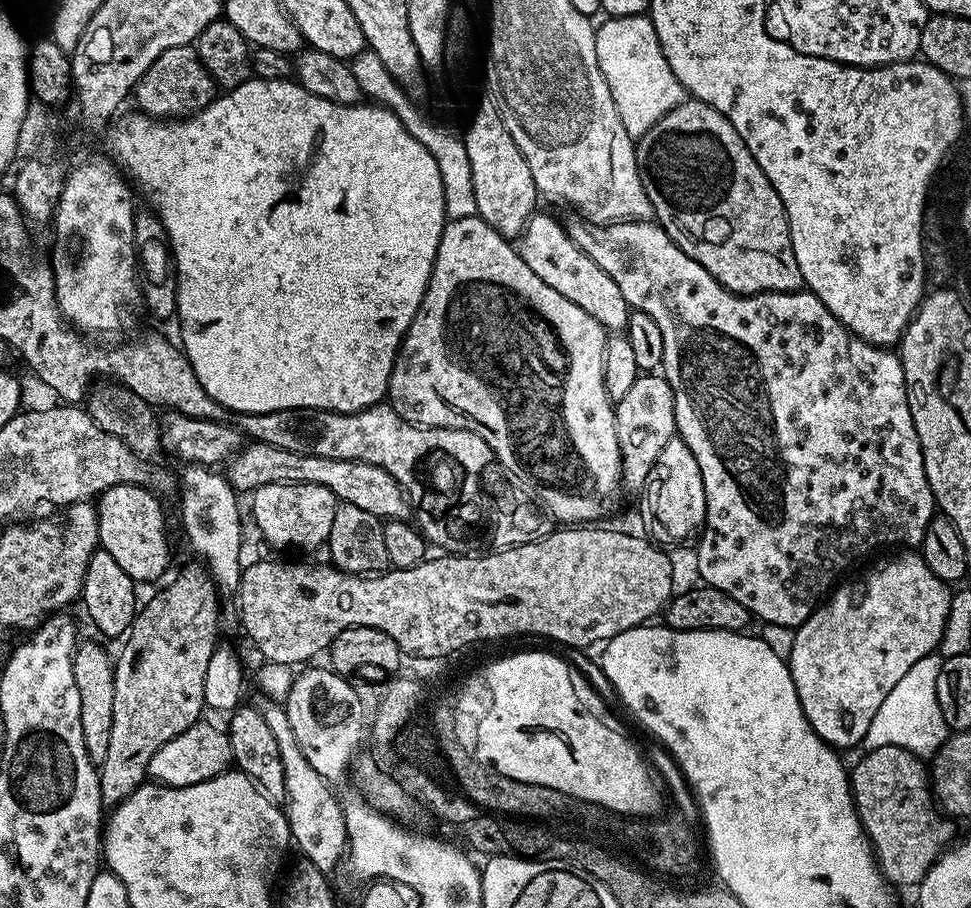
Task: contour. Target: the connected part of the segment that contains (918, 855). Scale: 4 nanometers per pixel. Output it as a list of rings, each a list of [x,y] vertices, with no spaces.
[[[878,746],[863,754],[865,756],[850,768],[852,800],[856,803],[860,824],[868,835],[869,843],[872,844],[872,854],[876,858],[876,864],[889,885],[919,885],[940,857],[940,853],[953,843],[953,821],[942,815],[932,795],[929,769],[921,757],[898,746]]]

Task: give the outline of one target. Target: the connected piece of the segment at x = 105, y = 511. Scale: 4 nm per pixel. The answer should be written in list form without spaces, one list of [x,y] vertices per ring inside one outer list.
[[[138,484],[114,485],[105,492],[101,492],[98,497],[98,511],[100,513],[100,548],[110,554],[110,558],[114,558],[114,562],[118,562],[118,566],[122,566],[122,570],[126,570],[126,574],[130,574],[130,578],[137,582],[143,580],[156,580],[168,568],[168,536],[164,533],[164,512],[160,509],[160,504],[151,496],[147,487]]]

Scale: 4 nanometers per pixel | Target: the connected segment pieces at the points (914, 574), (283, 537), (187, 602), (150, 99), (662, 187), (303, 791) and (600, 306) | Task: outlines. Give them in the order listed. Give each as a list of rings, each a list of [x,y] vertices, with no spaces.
[[[912,550],[901,552],[904,552],[901,556],[870,569],[861,584],[856,580],[841,583],[830,599],[821,603],[808,621],[794,631],[794,646],[786,659],[798,690],[798,702],[818,738],[837,750],[863,745],[866,730],[870,730],[870,722],[874,722],[874,714],[878,714],[878,706],[882,706],[886,694],[898,686],[898,678],[918,658],[931,656],[939,649],[946,630],[953,589],[926,566],[923,555]]]
[[[271,484],[251,493],[252,520],[256,528],[276,548],[311,550],[318,542],[328,541],[338,503],[326,486],[317,484]]]
[[[201,563],[186,565],[180,574],[173,578],[157,596],[152,596],[148,600],[148,605],[141,607],[136,613],[136,619],[132,622],[132,627],[126,633],[126,639],[123,641],[124,649],[117,655],[114,660],[114,723],[110,726],[110,750],[106,754],[104,763],[99,765],[100,773],[100,802],[105,809],[112,810],[117,805],[123,803],[135,788],[139,788],[145,783],[148,776],[148,767],[150,766],[150,758],[154,758],[154,754],[158,754],[158,750],[162,750],[162,746],[166,746],[166,742],[170,742],[170,738],[174,738],[178,734],[182,734],[182,730],[186,730],[192,724],[197,723],[201,719],[200,711],[205,711],[205,702],[203,698],[203,687],[205,685],[206,670],[209,669],[211,655],[214,654],[218,639],[216,635],[220,632],[220,599],[221,593],[216,587],[216,583],[212,577],[208,575],[207,569]]]
[[[193,45],[174,46],[158,58],[142,74],[142,78],[136,83],[134,89],[134,101],[141,113],[145,116],[157,118],[183,118],[185,116],[195,116],[207,104],[211,104],[218,95],[218,85],[216,79],[209,74],[206,66],[200,60],[200,55]]]
[[[685,99],[684,103],[674,106],[674,110],[670,110],[661,120],[654,122],[654,126],[650,126],[650,130],[646,130],[646,134],[635,141],[635,145],[636,165],[642,178],[642,190],[646,190],[646,198],[650,198],[655,223],[659,224],[666,235],[683,252],[690,254],[690,258],[694,258],[694,262],[698,262],[698,266],[707,270],[722,287],[736,292],[740,296],[753,296],[759,292],[799,292],[804,288],[802,270],[798,270],[798,258],[794,258],[788,215],[784,209],[782,198],[778,198],[778,190],[774,190],[770,178],[766,178],[766,174],[762,174],[762,166],[758,166],[758,162],[754,162],[754,154],[750,154],[750,150],[744,139],[738,134],[738,130],[734,130],[734,126],[730,126],[730,122],[725,116],[718,114],[718,110],[714,110],[714,106],[701,100]]]
[[[268,702],[262,711],[269,724],[274,738],[278,742],[278,754],[282,754],[282,774],[284,775],[284,799],[282,807],[288,817],[288,825],[292,831],[292,844],[300,847],[299,855],[309,860],[318,870],[332,874],[345,855],[348,846],[348,835],[344,825],[344,805],[341,797],[332,793],[333,785],[306,762],[306,754],[298,747],[293,728],[279,703]]]
[[[533,214],[523,232],[518,237],[520,257],[546,282],[546,286],[554,286],[562,298],[570,298],[574,306],[582,306],[590,318],[598,318],[605,330],[612,334],[620,334],[628,327],[629,307],[626,298],[622,298],[622,290],[618,290],[618,282],[591,260],[578,245],[568,237],[567,227],[559,224],[552,216]]]

